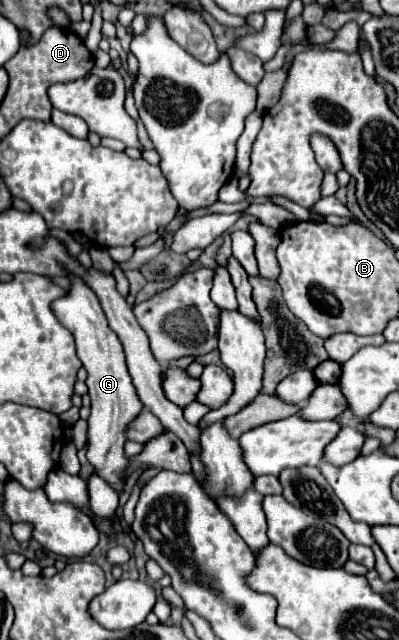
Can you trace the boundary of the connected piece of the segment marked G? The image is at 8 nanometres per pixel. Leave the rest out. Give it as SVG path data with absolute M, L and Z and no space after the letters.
M68 274L70 288L66 290L64 296L56 298L52 302L52 312L56 318L72 332L78 348L78 358L84 364L88 378L88 396L92 400L92 414L88 418L88 460L94 466L94 472L100 474L116 492L122 492L122 472L128 466L128 460L124 456L124 430L126 426L140 414L144 408L132 378L126 370L126 358L122 354L122 344L118 342L118 336L114 330L110 330L106 314L92 292L92 288L78 276L78 274Z

